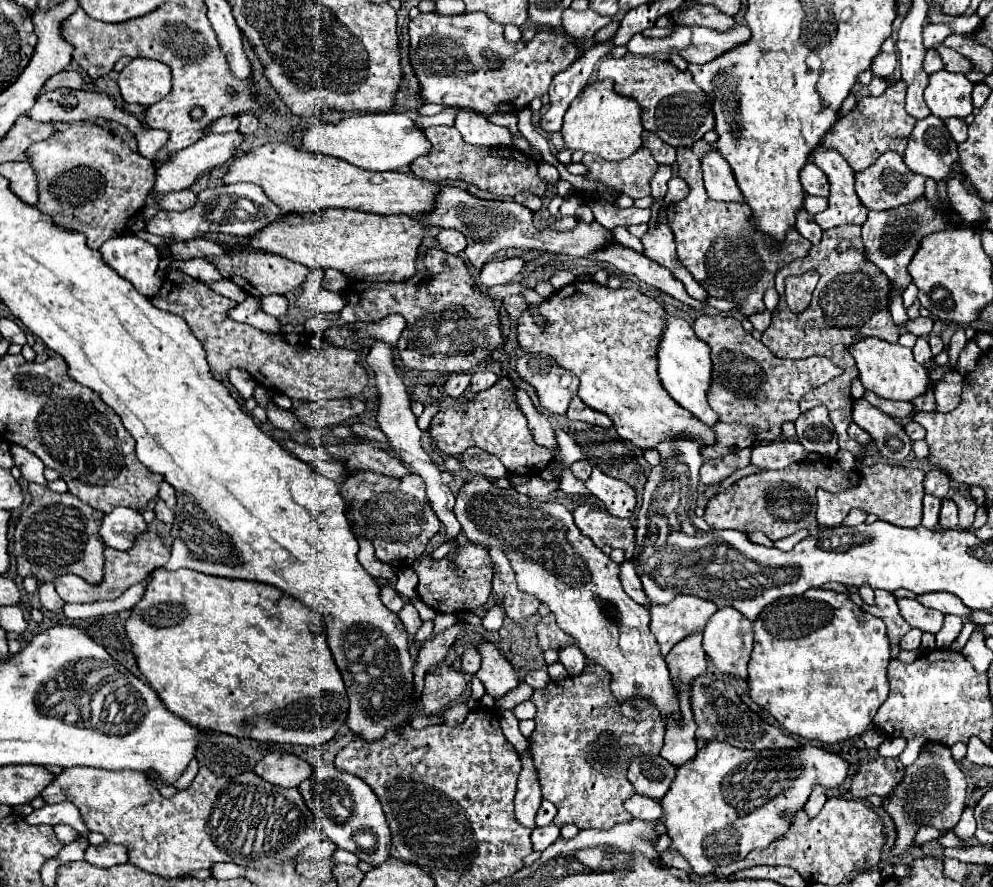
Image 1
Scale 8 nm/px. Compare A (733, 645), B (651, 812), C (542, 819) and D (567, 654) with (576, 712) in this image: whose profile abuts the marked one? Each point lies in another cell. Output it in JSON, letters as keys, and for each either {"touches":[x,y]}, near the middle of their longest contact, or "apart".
{"A":"apart","B":{"touches":[624,806]},"C":{"touches":[555,807]},"D":{"touches":[579,673]}}

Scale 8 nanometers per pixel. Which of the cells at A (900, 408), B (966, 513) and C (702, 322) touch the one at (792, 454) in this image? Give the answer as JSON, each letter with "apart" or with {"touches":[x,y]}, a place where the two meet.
{"A":"apart","B":"apart","C":{"touches":[768,441]}}

